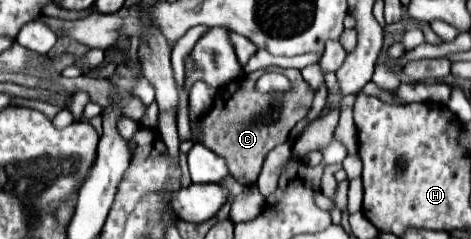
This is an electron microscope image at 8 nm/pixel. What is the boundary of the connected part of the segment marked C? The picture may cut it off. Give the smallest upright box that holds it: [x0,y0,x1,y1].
[188,68,314,186]

